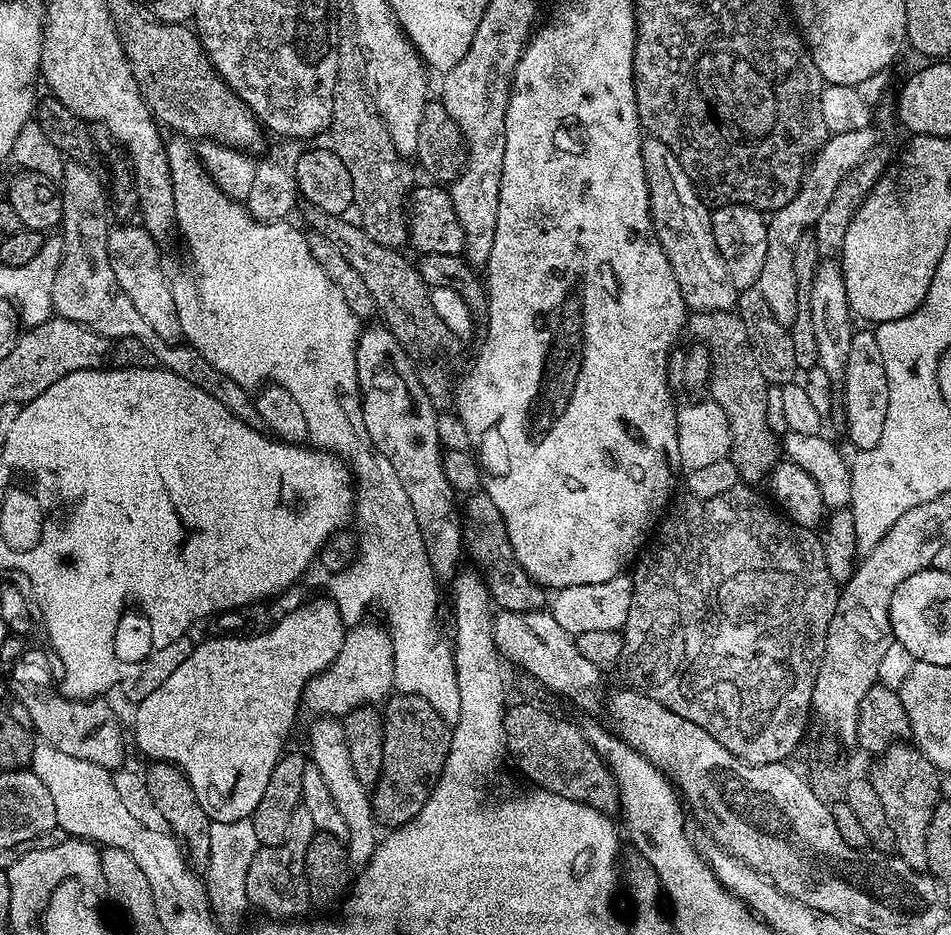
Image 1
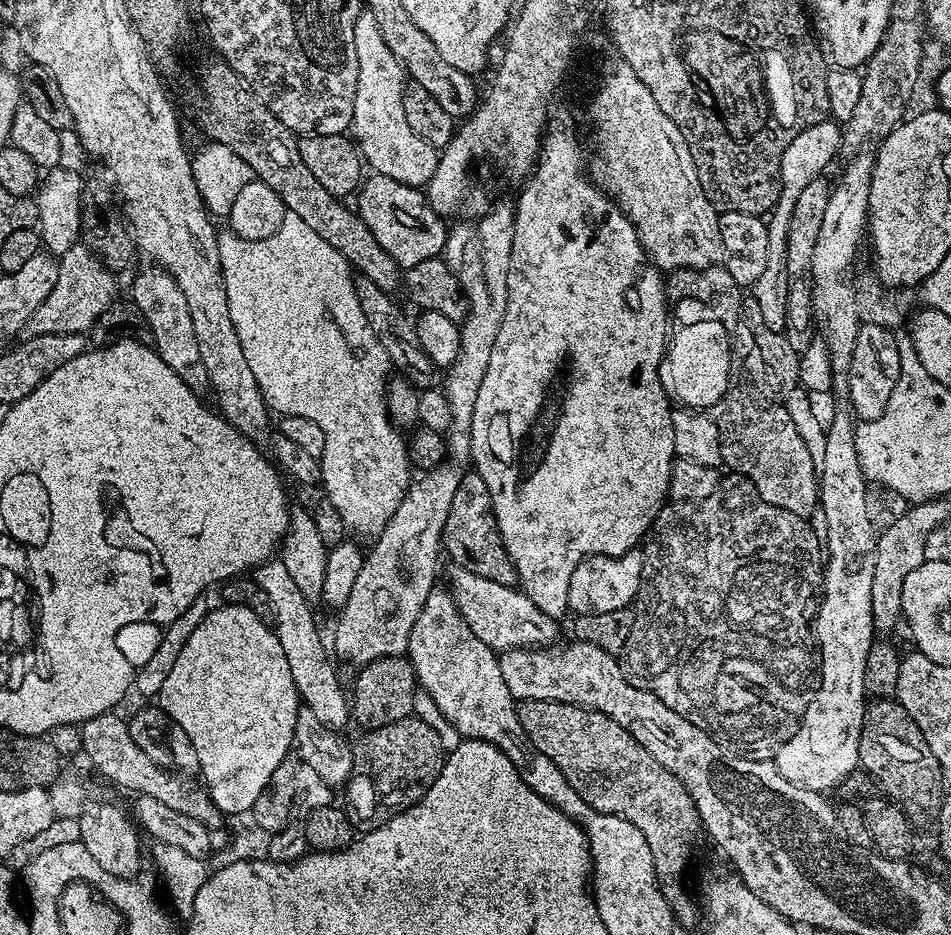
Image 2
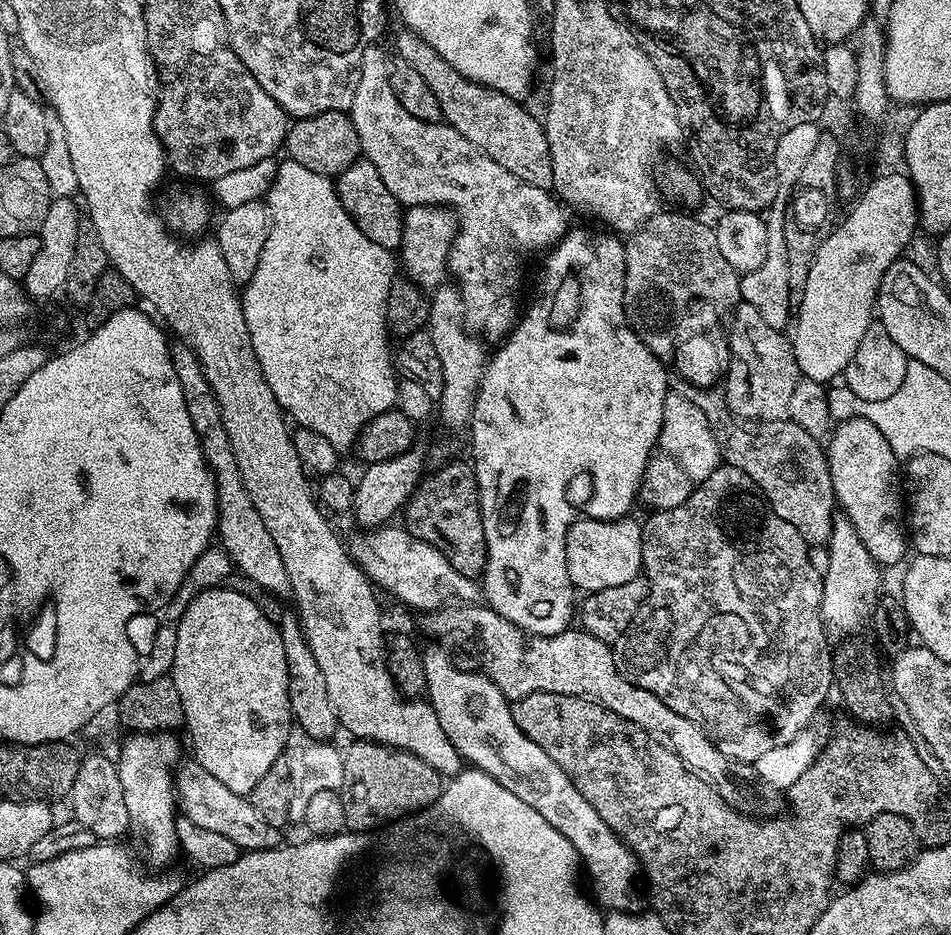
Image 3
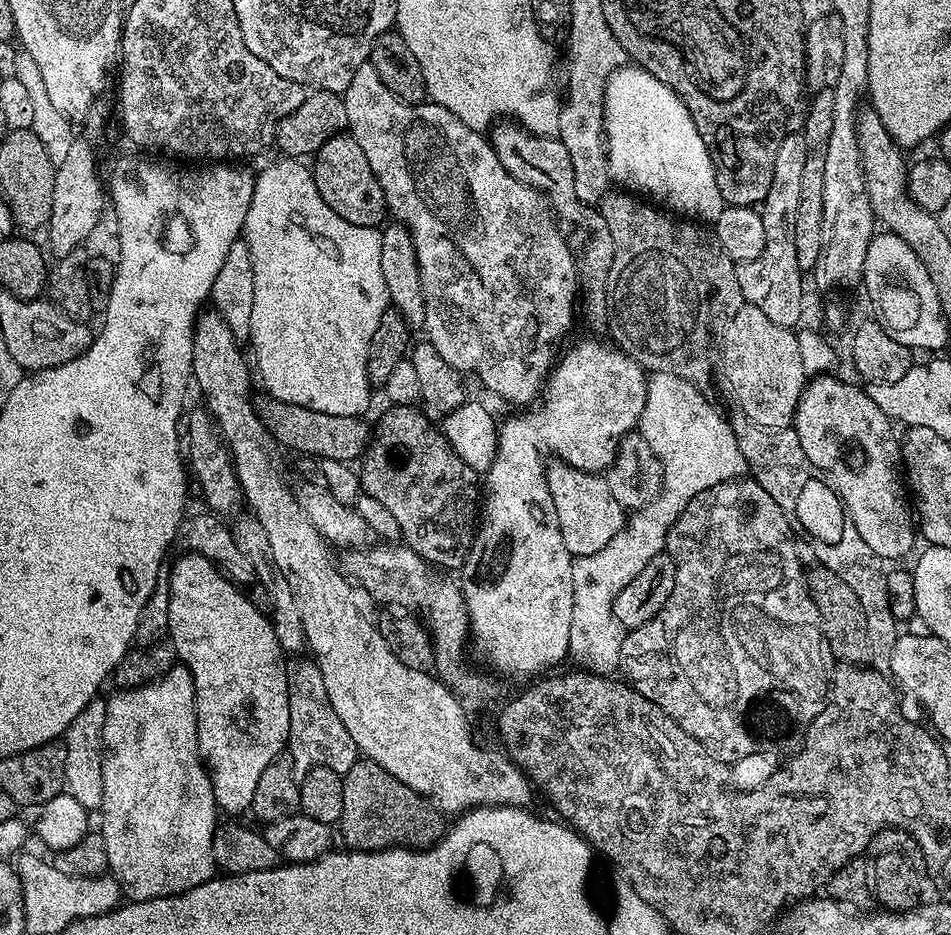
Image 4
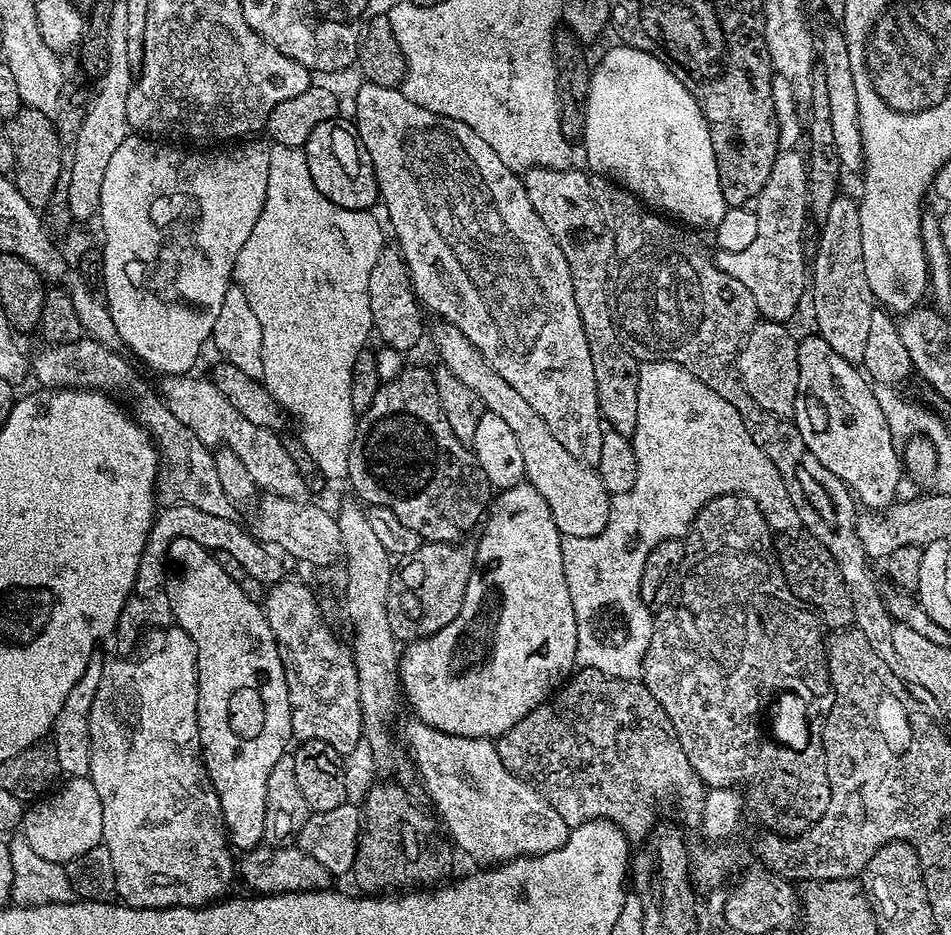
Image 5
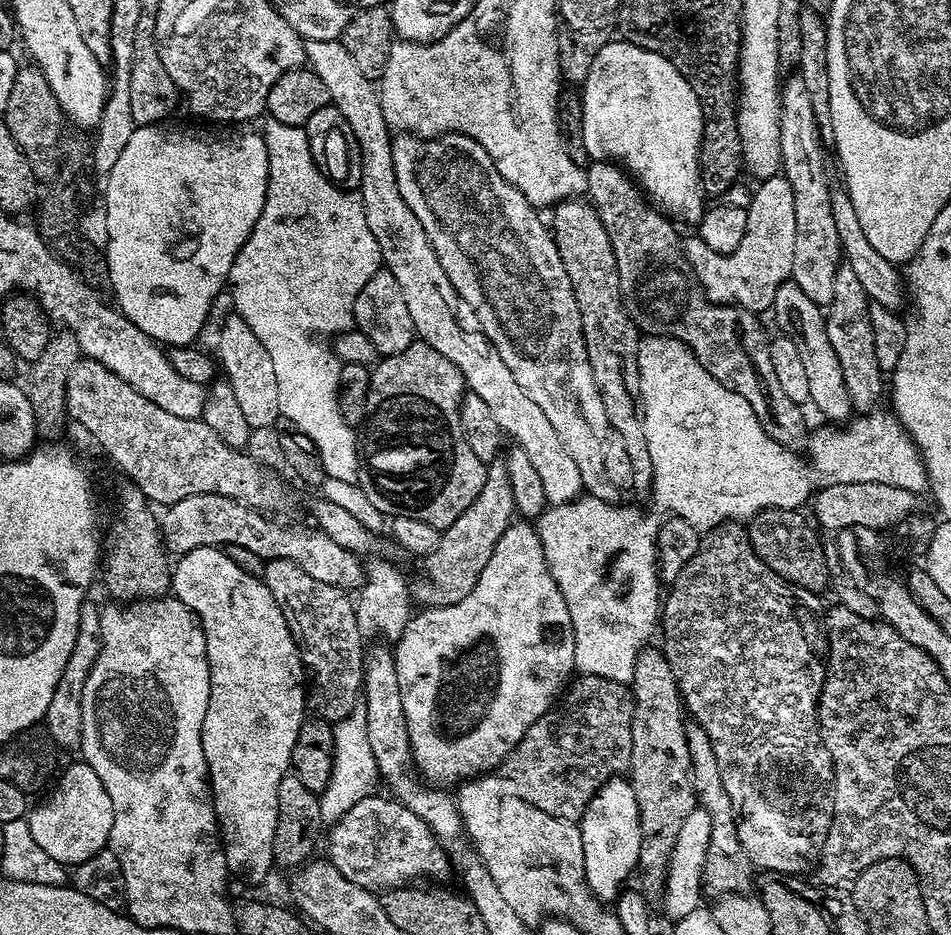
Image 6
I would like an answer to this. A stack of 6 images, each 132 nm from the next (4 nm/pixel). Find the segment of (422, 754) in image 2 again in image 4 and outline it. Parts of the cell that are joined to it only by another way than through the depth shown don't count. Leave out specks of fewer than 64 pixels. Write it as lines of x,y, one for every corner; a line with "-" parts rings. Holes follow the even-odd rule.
356,759
354,766
343,773
343,778
342,818
338,825
338,836
344,839
345,849
375,852
399,846
423,850
443,838
446,823
440,809
425,796
418,794
418,790
410,790
406,782
398,782
394,774
374,761

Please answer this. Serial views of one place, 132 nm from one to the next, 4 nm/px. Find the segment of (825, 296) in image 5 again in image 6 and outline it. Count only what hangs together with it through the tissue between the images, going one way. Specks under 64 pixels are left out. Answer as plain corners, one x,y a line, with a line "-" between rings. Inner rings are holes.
841,263
834,274
834,298
826,305
825,326
830,343
838,356
846,392
857,413
867,414
877,407
880,395
886,392
886,374
878,366
874,354
874,330
870,330
870,298
862,290
854,270

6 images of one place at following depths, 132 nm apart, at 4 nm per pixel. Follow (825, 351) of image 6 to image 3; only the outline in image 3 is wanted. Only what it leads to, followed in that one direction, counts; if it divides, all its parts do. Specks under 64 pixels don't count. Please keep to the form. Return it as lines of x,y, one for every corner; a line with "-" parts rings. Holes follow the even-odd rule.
864,417
841,421
829,440
826,455
837,505
858,530
858,536
876,563
886,568
896,565
910,546
906,502
902,500
904,486
901,471
898,472
899,457
882,432

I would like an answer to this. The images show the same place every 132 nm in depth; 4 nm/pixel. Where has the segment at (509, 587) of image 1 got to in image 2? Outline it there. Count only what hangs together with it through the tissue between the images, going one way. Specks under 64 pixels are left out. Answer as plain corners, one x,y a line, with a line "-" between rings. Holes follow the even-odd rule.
475,470
465,472
454,494
454,502
446,518
442,548
447,555
448,552
452,555
451,563
457,568
482,574
482,578
490,578
490,582
502,582
502,586
513,586
517,583
516,567
502,542
498,522
492,513
490,490

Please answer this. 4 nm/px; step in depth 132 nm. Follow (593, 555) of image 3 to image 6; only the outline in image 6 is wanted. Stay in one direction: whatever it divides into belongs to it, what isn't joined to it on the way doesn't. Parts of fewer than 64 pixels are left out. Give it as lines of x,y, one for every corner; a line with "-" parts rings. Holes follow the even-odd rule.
310,40
304,45
304,55
307,67
326,82
326,90
330,90
332,99
331,107
342,110
342,118
350,122
352,138
356,141
356,148
360,151
360,183
358,185
358,195
366,210
366,226
370,226
370,234
374,234
374,239
378,241
378,250
383,267
398,281
398,286
402,289
402,299
406,302
406,310
410,310
410,322
414,322
416,335
425,344
434,346
442,358
450,358
458,370
462,370
462,378
467,391
478,394
482,402
486,402
490,414
494,414
494,422
498,422
501,433
505,437
512,436
511,443
517,448
526,450
530,462
534,466
542,481
542,490
546,490
548,504
568,504
571,500
577,499
582,492
582,474
578,474
578,465
574,458
570,458
570,453
562,446
562,438
558,438
558,433
554,426
546,419
546,413
530,399
530,394
518,386
514,374
510,374
510,369
506,367
506,362
502,362
498,350
486,338
486,334
481,332
478,318
473,314
471,306
463,300
454,290
450,278
446,278
446,270
442,270
442,262
438,262
438,254
434,254
434,246
430,246
430,238
426,238
426,230
422,230
422,222
414,218
414,210
406,206
406,201
402,199
402,194
398,191
398,178
394,178
394,158
392,157
392,136
386,118
382,114
380,105
380,93
377,85
358,70
354,58
344,49
340,40

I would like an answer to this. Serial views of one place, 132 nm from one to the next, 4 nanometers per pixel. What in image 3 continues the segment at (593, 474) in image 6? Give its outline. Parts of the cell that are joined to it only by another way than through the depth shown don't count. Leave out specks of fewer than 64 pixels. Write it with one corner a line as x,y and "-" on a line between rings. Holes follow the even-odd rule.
380,46
370,47
362,54
358,90
354,90
350,115
354,122
354,130
358,130
363,159
369,160
374,170
382,174
386,190
394,194
399,204
435,204
454,213
458,227
448,251
446,272
459,287
460,297
464,303
464,326
485,341
503,341
515,328
518,319
524,263
535,252
547,253
552,245
569,231
569,213
562,207
561,201
547,187
534,186
510,174
506,166
498,166
494,158
478,150
474,142
466,142
466,138
462,138
462,134
458,134
458,130
454,130
450,125
443,122
422,122
414,118
414,114
406,114
398,98
394,98
394,90
390,90
388,64
386,59
384,60
384,52

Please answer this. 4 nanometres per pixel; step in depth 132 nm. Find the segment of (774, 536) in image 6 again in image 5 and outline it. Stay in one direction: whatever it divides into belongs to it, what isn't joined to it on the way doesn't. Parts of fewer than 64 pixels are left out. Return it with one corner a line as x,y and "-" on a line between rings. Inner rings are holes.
792,534
781,540
784,541
781,544
779,541
778,559
780,569
784,572
784,581
790,591
805,605
811,606
829,629
853,627
852,592
848,588
846,578
842,578
842,570
838,570
834,554
830,554
830,550
822,546
822,542
807,534

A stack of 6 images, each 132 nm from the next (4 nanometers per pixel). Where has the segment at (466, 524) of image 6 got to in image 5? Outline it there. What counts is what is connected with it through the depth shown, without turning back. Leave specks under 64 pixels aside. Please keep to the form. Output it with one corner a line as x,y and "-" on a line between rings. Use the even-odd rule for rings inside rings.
424,542
395,569
386,598
386,619
397,641
421,640
448,626
462,610
466,582
476,565
476,550
468,542

